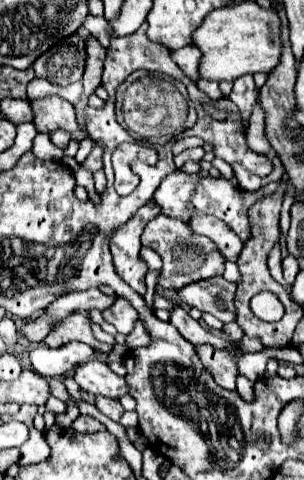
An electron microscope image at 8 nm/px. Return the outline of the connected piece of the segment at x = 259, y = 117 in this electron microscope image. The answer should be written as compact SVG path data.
M259 103L253 107L253 113L251 113L251 119L249 119L249 127L247 127L247 139L249 139L253 149L257 149L259 153L265 153L269 159L273 159L277 169L283 167L277 151L269 145L269 139L265 135L265 113L263 113Z

